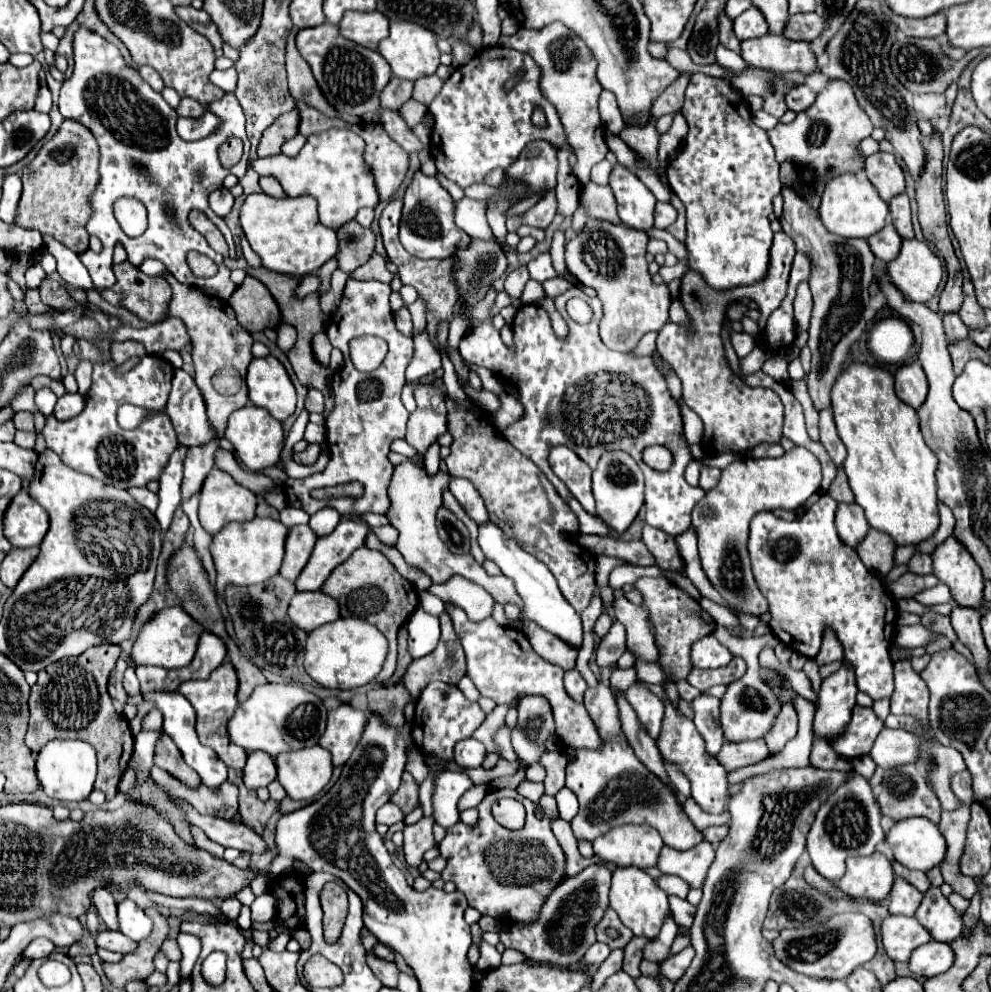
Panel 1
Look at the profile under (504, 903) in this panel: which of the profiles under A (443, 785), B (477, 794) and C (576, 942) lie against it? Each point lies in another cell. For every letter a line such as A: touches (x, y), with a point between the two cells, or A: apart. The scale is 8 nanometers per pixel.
A: touches (452, 826)
B: touches (482, 799)
C: touches (538, 911)

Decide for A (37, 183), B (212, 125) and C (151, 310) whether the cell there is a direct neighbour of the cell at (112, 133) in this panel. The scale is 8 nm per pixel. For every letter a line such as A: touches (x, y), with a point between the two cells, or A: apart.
A: touches (98, 168)
B: touches (201, 138)
C: touches (132, 263)

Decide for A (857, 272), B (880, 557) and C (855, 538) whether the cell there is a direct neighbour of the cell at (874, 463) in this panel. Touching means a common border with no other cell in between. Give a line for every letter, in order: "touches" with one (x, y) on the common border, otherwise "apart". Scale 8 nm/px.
A: touches (834, 381)
B: touches (886, 534)
C: touches (864, 513)

